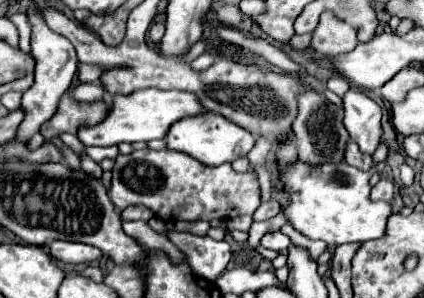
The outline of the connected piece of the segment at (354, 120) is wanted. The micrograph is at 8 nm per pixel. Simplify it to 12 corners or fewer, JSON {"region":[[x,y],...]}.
{"region":[[364,92],[344,94],[344,126],[366,154],[380,144],[382,108]]}

